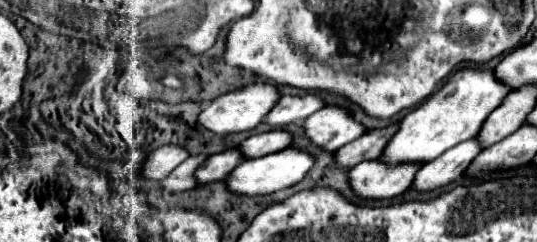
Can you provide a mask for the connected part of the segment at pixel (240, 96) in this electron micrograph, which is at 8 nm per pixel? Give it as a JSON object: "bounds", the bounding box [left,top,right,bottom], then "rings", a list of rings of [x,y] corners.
{"bounds":[199,82,279,136],"rings":[[[255,82],[247,88],[223,94],[215,100],[211,100],[209,104],[203,106],[201,114],[199,114],[199,124],[217,134],[217,136],[227,136],[227,134],[237,134],[237,132],[245,132],[245,130],[253,130],[267,114],[267,110],[271,110],[275,106],[275,102],[279,100],[279,92],[277,86],[267,84],[267,82]]]}

